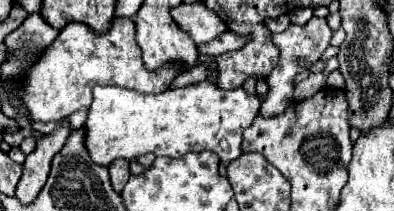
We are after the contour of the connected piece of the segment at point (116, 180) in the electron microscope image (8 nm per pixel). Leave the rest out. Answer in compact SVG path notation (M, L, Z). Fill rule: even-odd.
M116 160L116 164L112 164L110 170L110 180L116 192L120 192L124 188L124 184L130 178L130 170L128 170L128 160Z

